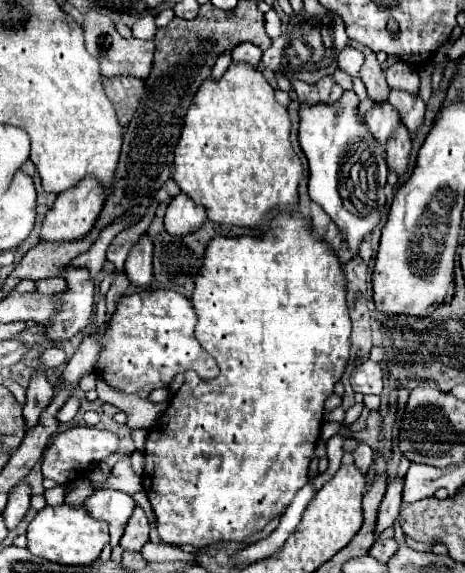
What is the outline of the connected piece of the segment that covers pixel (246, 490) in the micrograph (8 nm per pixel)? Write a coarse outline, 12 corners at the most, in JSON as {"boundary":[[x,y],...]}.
{"boundary":[[286,213],[216,237],[142,485],[168,545],[260,535],[348,365],[346,279]]}

